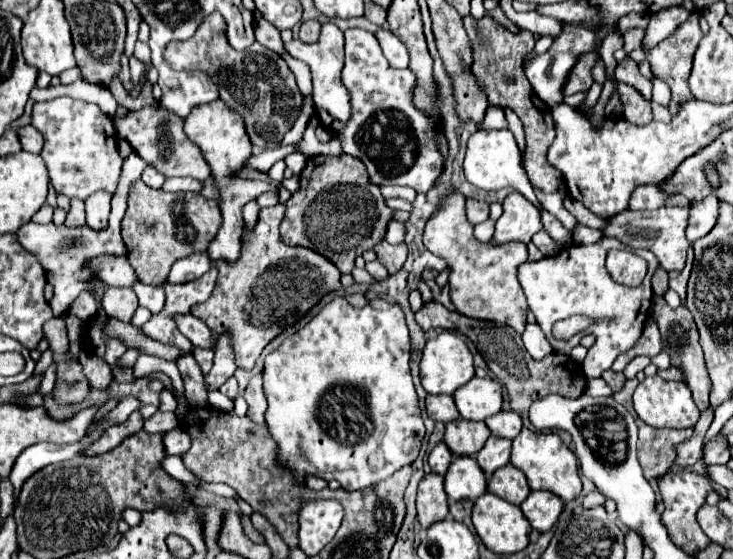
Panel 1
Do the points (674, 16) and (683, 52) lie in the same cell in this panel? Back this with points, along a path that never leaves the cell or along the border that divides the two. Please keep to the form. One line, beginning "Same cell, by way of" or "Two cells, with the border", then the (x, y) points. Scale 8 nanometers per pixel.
Two cells, with the border (647, 50), (655, 48), (661, 41), (673, 35), (677, 27), (682, 25), (692, 14)

